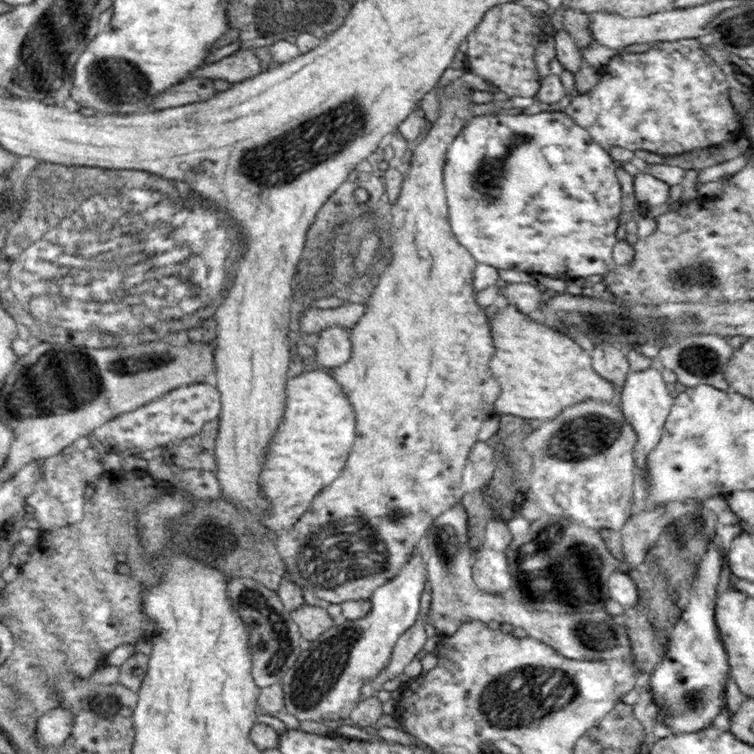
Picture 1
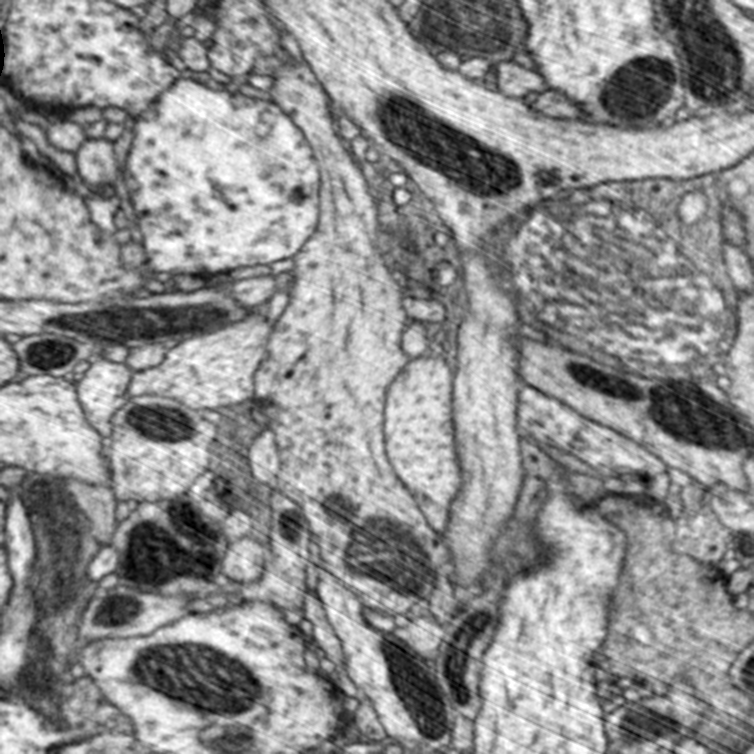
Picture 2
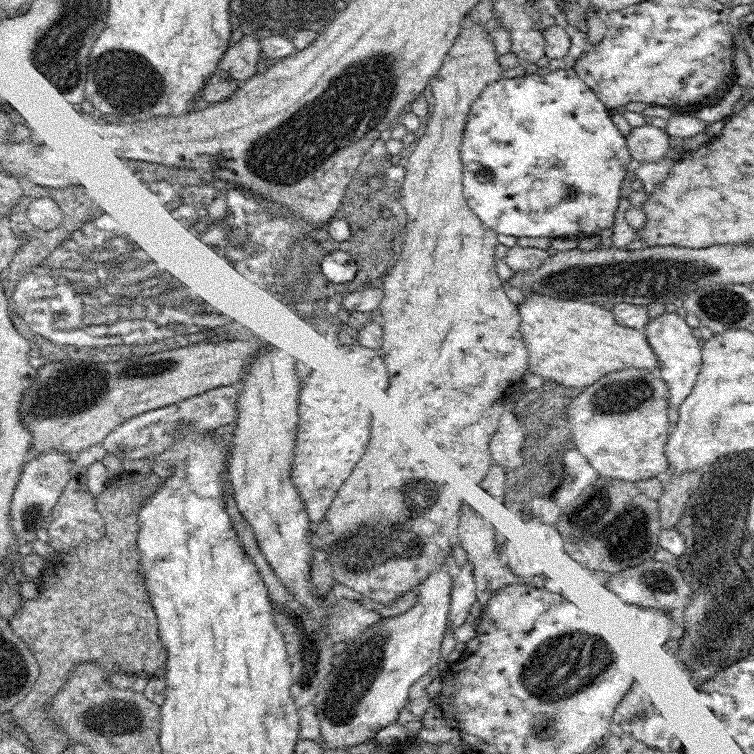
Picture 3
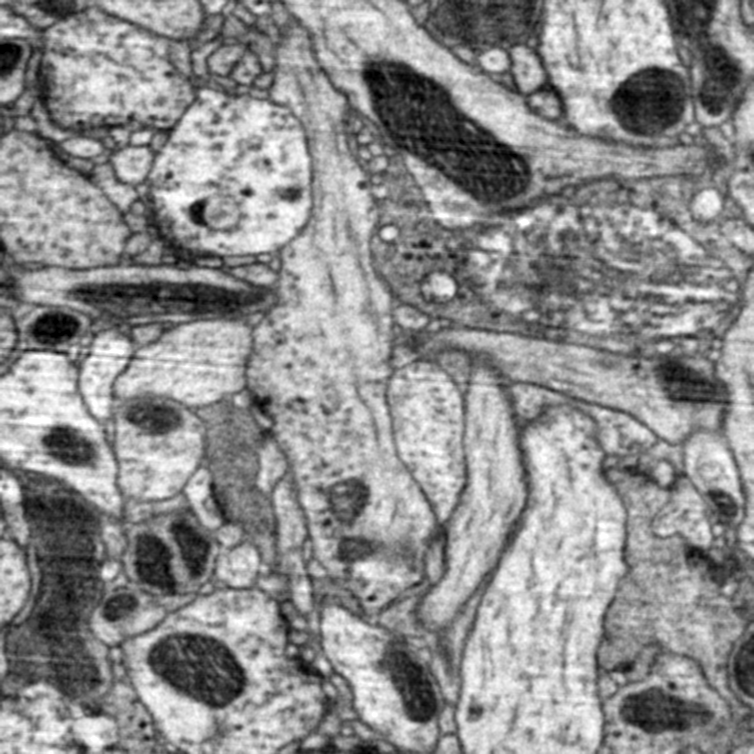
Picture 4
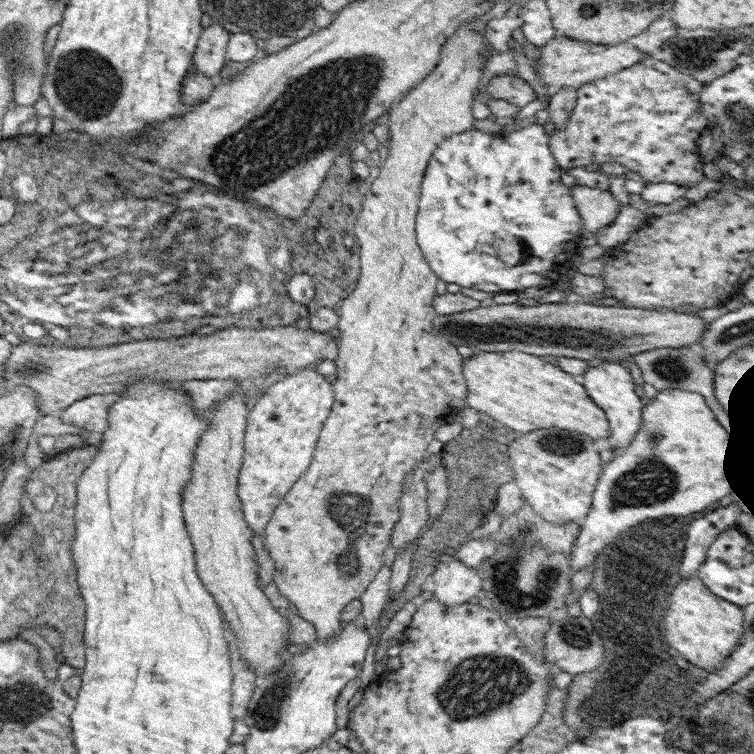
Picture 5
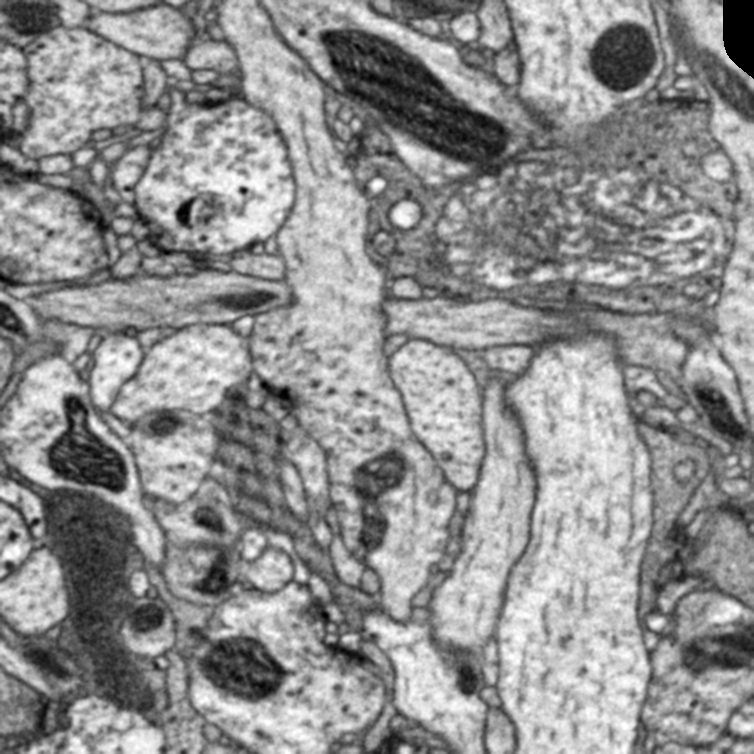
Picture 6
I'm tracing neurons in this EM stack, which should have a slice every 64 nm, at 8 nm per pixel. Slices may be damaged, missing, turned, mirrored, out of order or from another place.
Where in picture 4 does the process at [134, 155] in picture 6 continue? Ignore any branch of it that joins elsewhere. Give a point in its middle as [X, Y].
[133, 165]

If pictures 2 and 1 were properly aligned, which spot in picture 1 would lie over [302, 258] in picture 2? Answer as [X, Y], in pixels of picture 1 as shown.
[469, 267]

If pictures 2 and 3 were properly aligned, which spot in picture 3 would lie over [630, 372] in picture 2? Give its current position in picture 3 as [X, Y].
[123, 356]

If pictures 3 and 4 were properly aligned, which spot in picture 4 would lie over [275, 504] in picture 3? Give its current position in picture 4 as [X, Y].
[484, 502]

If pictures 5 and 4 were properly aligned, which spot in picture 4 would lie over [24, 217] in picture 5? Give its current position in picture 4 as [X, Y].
[706, 232]

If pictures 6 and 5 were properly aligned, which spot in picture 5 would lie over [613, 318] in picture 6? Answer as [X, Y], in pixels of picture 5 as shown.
[113, 354]

